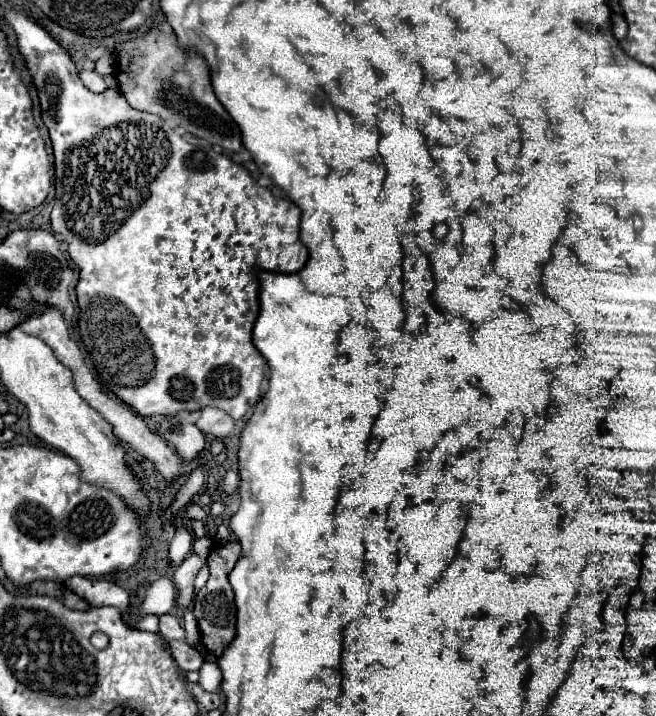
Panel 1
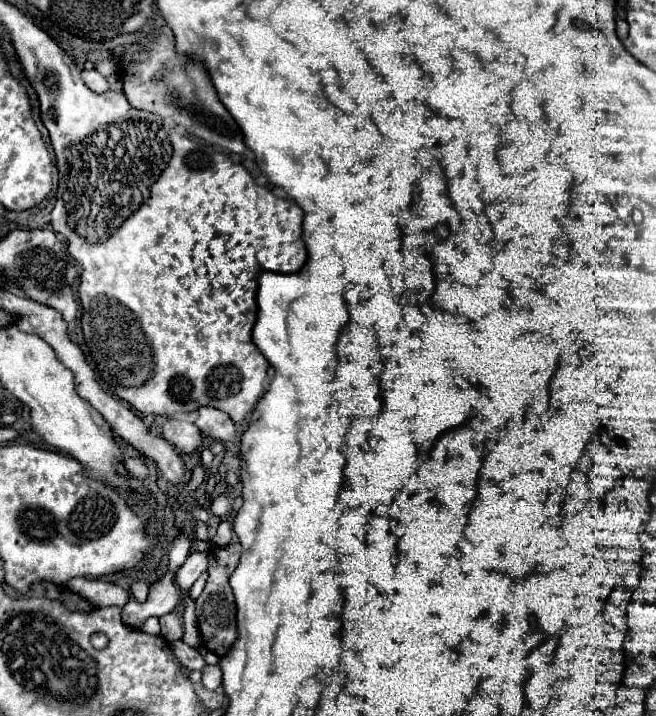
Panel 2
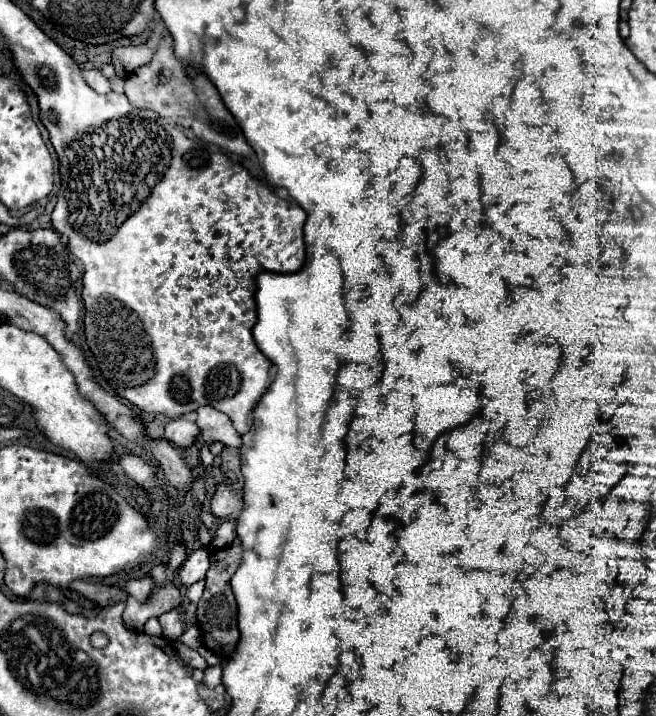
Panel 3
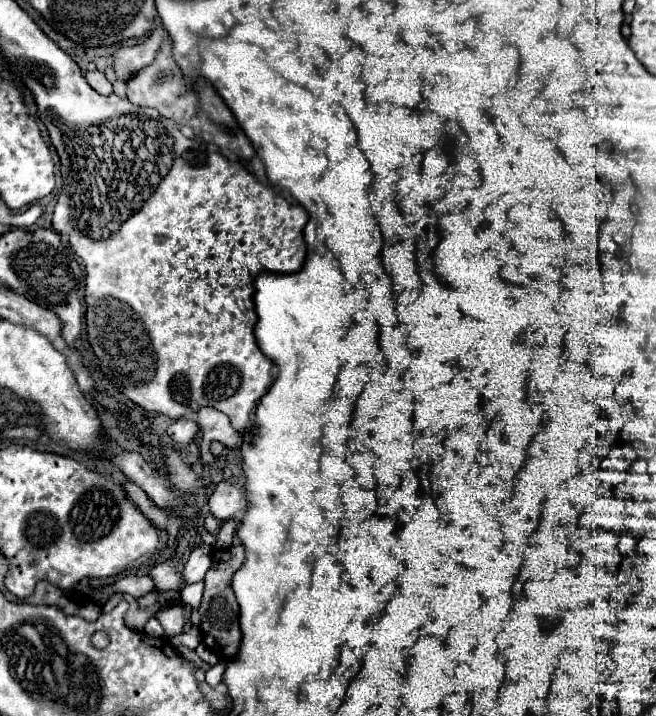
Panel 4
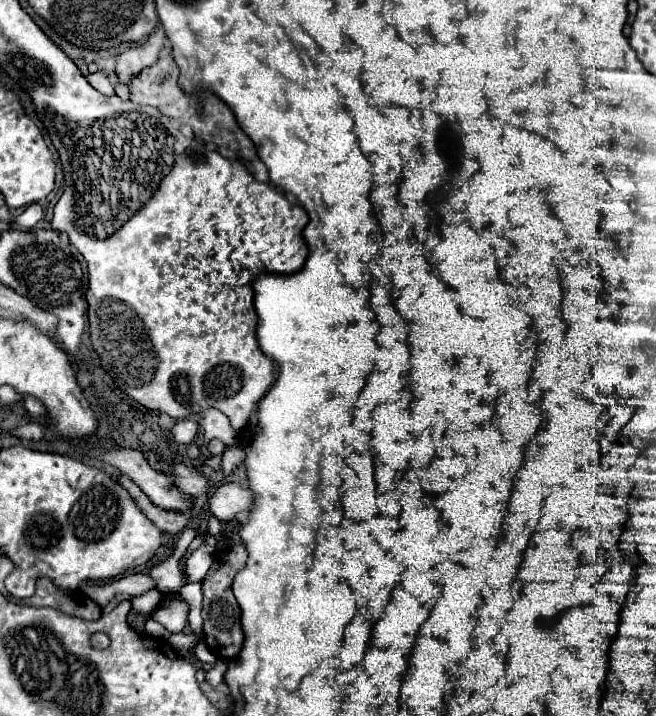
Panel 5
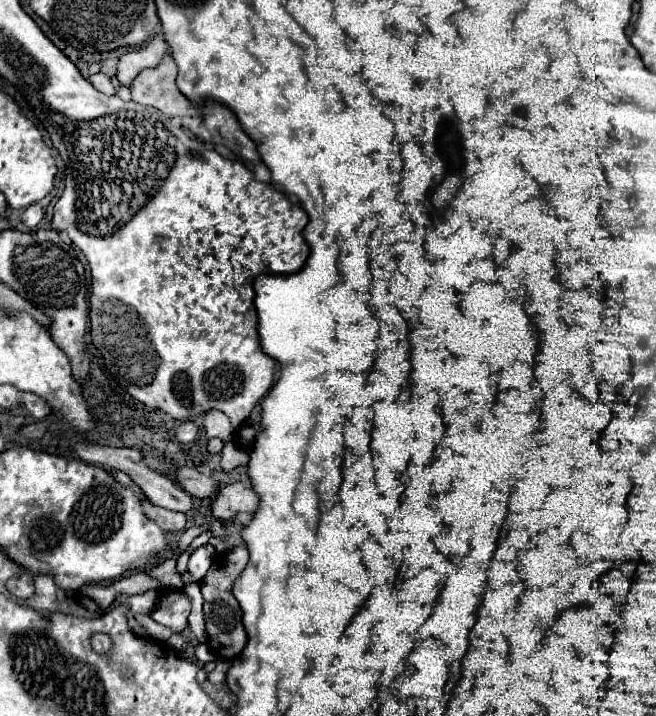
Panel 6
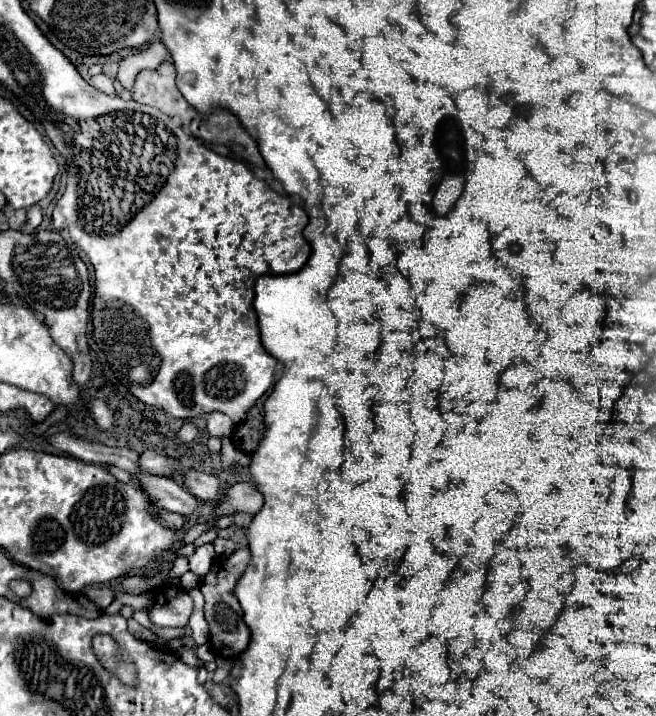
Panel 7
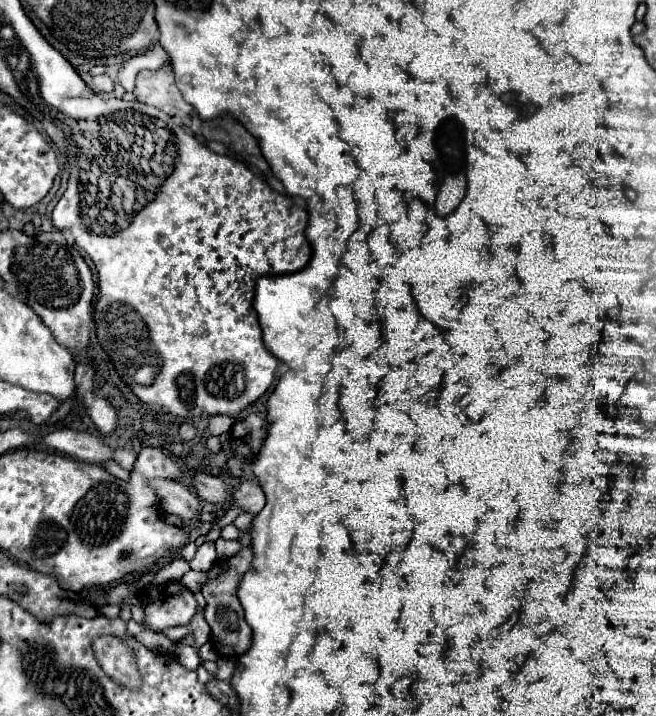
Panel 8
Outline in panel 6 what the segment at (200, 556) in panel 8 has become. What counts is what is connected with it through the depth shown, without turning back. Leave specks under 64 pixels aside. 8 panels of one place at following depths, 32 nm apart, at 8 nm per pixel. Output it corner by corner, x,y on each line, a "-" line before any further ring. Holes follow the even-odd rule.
204,544
200,548
196,548
192,554
190,554
190,560
188,560
188,572
194,576
196,582
200,582
204,578
204,574
210,570
212,566
212,558
214,558
214,548
210,544

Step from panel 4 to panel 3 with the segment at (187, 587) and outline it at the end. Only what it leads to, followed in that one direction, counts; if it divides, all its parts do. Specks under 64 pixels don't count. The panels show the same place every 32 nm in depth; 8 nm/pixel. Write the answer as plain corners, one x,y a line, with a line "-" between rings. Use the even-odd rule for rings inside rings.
204,580
184,588
184,600
186,602
192,602
192,604
198,604
200,602
200,596
202,596
202,590
204,590

